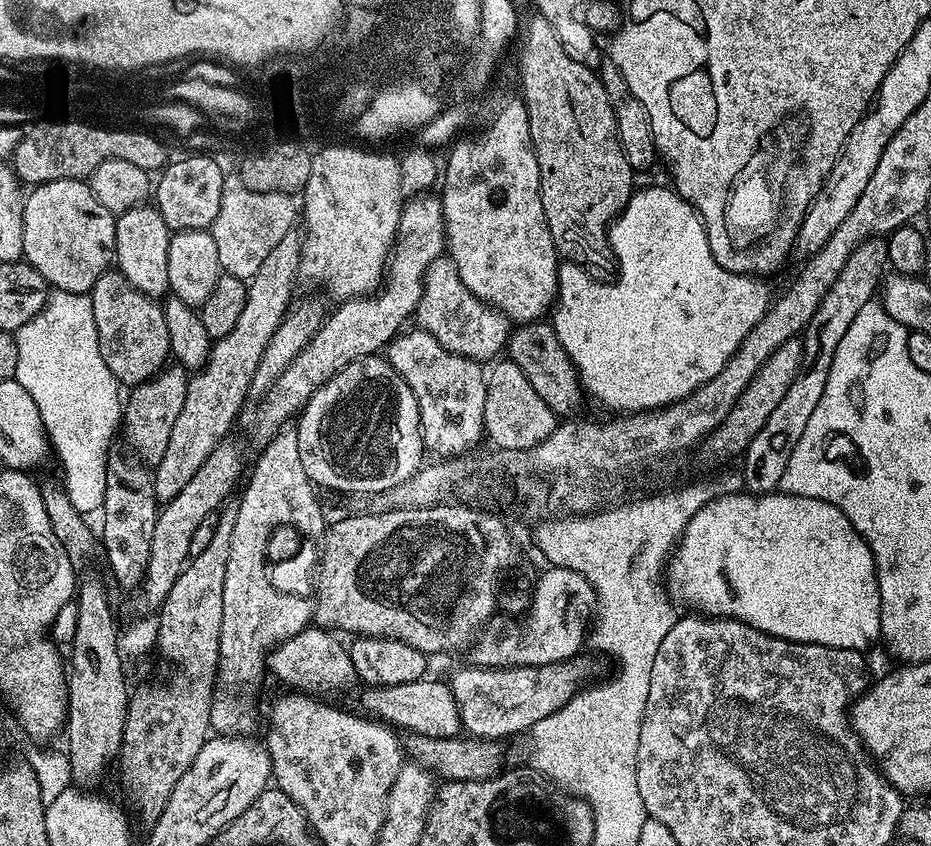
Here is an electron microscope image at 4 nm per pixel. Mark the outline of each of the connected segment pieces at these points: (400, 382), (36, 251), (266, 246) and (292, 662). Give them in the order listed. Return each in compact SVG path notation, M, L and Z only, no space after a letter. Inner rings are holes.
M380 354L350 362L350 366L334 374L334 378L330 378L330 382L322 385L308 400L295 430L302 470L306 470L313 485L321 489L333 488L336 492L385 492L390 490L390 486L398 486L419 472L422 467L420 459L426 456L420 433L418 398L414 398L414 390L406 386L406 382Z
M84 180L38 184L24 198L22 246L23 259L55 291L88 294L116 259L116 216L94 198Z
M243 186L225 187L222 206L218 210L218 218L214 218L211 226L212 237L218 245L218 262L221 269L229 276L236 276L239 280L249 281L254 274L258 274L258 266L270 255L270 250L286 238L286 234L293 231L295 222L298 220L298 204L287 192L255 192Z
M309 626L303 628L298 634L294 634L290 638L279 641L276 647L268 654L266 668L269 673L272 672L284 684L289 684L289 689L299 690L304 694L322 694L318 692L344 692L348 688L348 684L357 683L358 677L356 671L352 668L352 659L345 645L340 645L335 640L337 637L333 635L327 628L319 626Z

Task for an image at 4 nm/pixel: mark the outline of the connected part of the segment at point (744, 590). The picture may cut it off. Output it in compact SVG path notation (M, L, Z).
M779 491L769 492L767 495L723 494L704 504L691 518L674 552L675 555L671 557L668 564L668 584L673 599L681 605L689 604L692 607L689 609L697 613L741 620L743 624L749 624L766 634L790 642L821 644L831 648L852 648L855 652L864 652L875 640L877 643L881 639L880 591L876 581L876 559L872 556L870 546L866 546L866 542L858 534L858 530L854 530L850 518L846 518L846 514L838 510L838 506L830 506L830 502Z

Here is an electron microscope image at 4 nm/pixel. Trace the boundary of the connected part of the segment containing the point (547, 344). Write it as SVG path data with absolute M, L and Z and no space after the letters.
M533 322L513 327L508 337L506 356L516 363L522 374L526 374L526 382L534 386L538 398L542 398L542 402L546 402L546 406L550 406L557 417L568 418L575 413L572 411L579 406L580 396L582 397L580 377L576 375L576 367L572 365L566 352L562 350L562 344L558 342L551 323Z

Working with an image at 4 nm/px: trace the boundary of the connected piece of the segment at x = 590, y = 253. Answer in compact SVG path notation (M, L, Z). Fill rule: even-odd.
M539 14L533 15L533 20L529 22L528 29L524 32L524 41L520 44L520 92L519 95L522 97L528 111L528 125L530 126L530 138L534 146L534 154L538 158L542 210L546 214L546 222L557 253L565 261L579 264L588 270L601 268L602 271L608 272L612 268L613 271L617 259L612 253L612 243L608 241L608 229L612 227L613 220L623 212L625 206L628 205L628 200L632 197L634 170L630 166L630 162L626 162L626 154L622 154L614 110L606 98L606 90L602 86L599 75L593 69L587 68L582 62L574 62L574 58L570 58L570 54L566 54L566 50L562 50L562 42L558 42L558 34L554 34L550 22L543 20Z

